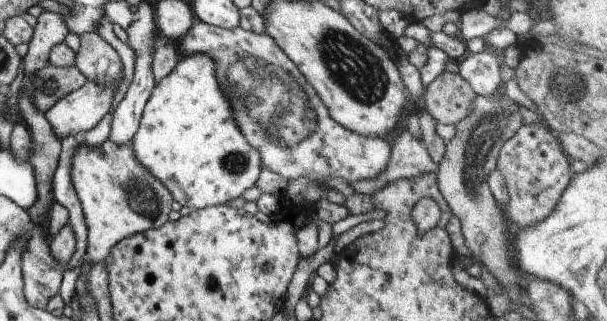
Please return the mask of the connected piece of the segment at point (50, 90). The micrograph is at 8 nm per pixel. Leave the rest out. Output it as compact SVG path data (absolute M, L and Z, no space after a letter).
M46 64L31 79L34 104L44 112L69 92L78 90L86 81L74 64L69 67Z

